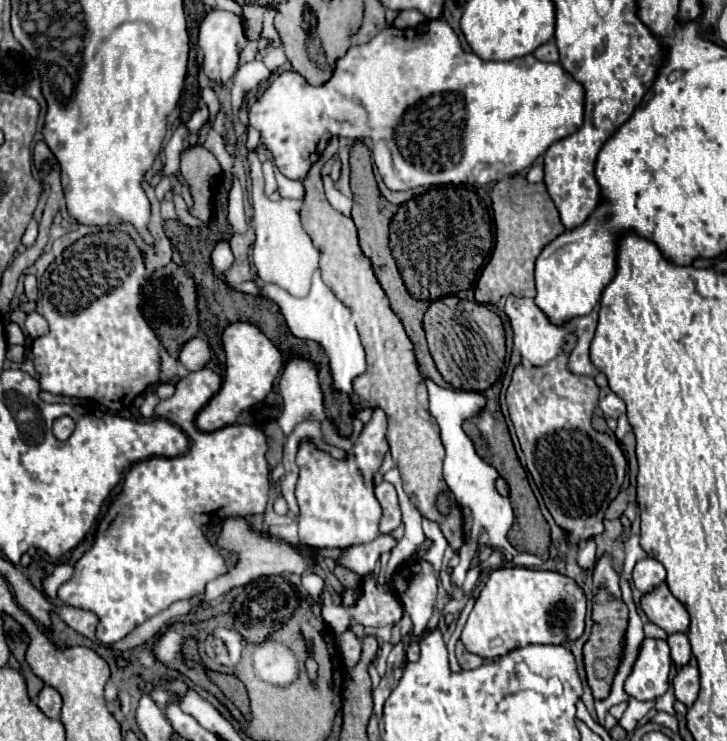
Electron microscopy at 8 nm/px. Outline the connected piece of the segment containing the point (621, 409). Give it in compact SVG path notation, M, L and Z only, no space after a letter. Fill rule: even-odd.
M614 393L606 395L604 399L600 399L600 409L604 411L606 417L612 417L612 419L618 419L622 413L626 413L624 401L620 397L616 397Z

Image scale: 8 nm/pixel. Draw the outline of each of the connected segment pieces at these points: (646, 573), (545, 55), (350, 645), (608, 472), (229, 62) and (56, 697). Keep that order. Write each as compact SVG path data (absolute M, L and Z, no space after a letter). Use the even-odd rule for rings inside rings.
M652 557L640 559L632 571L632 581L640 593L648 593L654 585L658 585L664 579L666 579L664 565L660 565L660 561Z
M550 39L548 43L540 45L536 51L534 51L534 57L540 59L540 61L550 61L550 63L558 63L558 49L556 49L556 43L554 39Z
M348 629L348 631L344 631L344 633L340 633L336 637L336 643L338 643L340 651L342 651L344 663L348 667L354 667L358 663L358 659L360 659L360 651L362 651L362 645L360 645L358 637Z
M570 333L566 337L564 351L544 367L526 369L522 363L516 365L510 387L506 391L510 419L520 439L520 447L526 457L526 467L536 487L540 489L546 509L554 517L556 525L564 531L568 545L578 545L604 531L604 525L602 525L604 513L610 501L618 495L624 483L624 475L626 475L626 457L618 441L606 433L598 433L590 423L592 411L598 405L598 393L600 393L598 385L594 383L592 377L574 375L568 369L568 353L572 351L574 343L576 343L576 335Z
M210 9L198 27L198 47L204 51L204 65L202 65L204 73L218 83L230 81L230 77L238 69L238 57L244 43L246 43L246 35L244 35L242 19L222 9Z
M44 685L44 689L42 689L40 695L38 695L36 705L38 705L48 717L58 719L58 717L60 717L60 709L62 709L62 697L60 697L60 693L58 693L54 687Z

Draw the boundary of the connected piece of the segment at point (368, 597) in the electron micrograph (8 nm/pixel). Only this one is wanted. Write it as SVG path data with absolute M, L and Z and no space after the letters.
M366 573L362 577L362 597L356 605L348 607L348 611L364 627L393 625L390 643L394 646L401 641L397 625L402 618L402 603L394 593L378 591L374 573Z

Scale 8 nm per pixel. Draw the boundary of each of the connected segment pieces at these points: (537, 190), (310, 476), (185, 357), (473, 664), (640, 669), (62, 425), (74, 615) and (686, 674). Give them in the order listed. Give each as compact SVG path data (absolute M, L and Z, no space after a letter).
M510 175L498 181L490 193L492 209L494 209L494 223L496 223L496 245L492 251L490 261L482 269L474 297L478 303L498 303L504 295L516 297L534 297L534 261L552 239L556 239L564 225L560 221L558 209L548 195L544 183L528 183L522 175Z
M380 407L374 409L372 419L364 425L344 459L334 459L330 453L318 449L312 441L300 443L296 455L300 467L296 499L300 507L298 527L302 545L346 549L368 543L380 535L380 503L374 497L374 473L380 469L386 453L386 415Z
M194 337L192 341L186 341L180 349L180 361L188 371L198 371L202 367L206 367L206 363L210 361L210 347L202 337Z
M460 641L456 643L456 657L458 657L458 663L460 663L462 669L476 669L476 667L480 667L484 663L482 657L468 653L466 647Z
M646 637L640 645L638 659L624 683L624 691L638 699L648 701L666 693L670 673L670 649L664 639Z
M56 421L53 423L52 431L54 437L59 441L66 441L72 435L72 421Z
M62 605L58 607L58 615L60 619L70 625L74 631L86 635L87 638L91 639L95 643L99 643L95 640L96 627L98 624L98 617L88 609L80 609L80 607L70 607L70 605Z
M684 665L678 669L674 681L674 695L678 701L682 701L686 707L690 707L696 697L698 697L698 689L700 689L700 683L698 683L698 669L694 665Z

